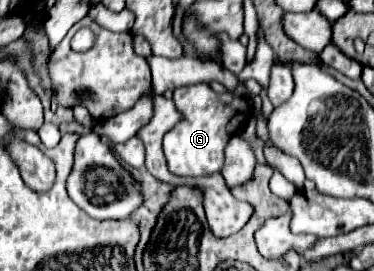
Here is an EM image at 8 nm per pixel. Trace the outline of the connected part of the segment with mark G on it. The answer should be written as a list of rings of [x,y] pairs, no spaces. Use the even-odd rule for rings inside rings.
[[[206,83],[182,86],[173,91],[180,122],[164,136],[166,166],[174,176],[210,176],[222,166],[222,148],[250,116],[250,104],[236,94],[216,94]]]

